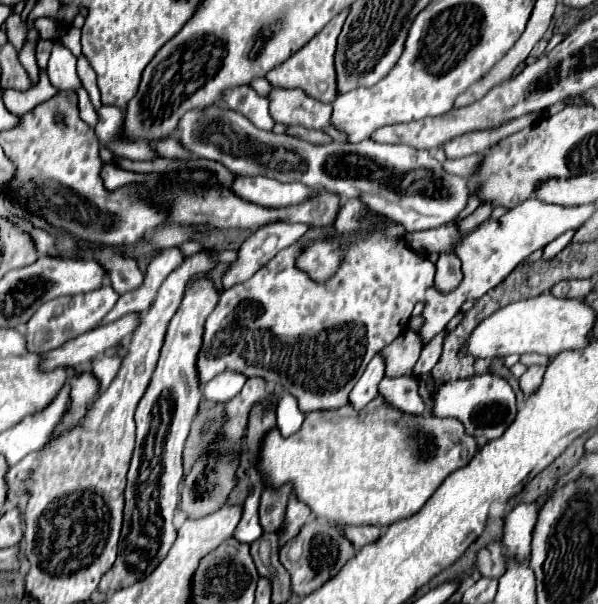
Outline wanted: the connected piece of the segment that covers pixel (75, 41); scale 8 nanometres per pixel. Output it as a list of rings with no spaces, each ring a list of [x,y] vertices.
[[[70,26],[61,37],[61,42],[72,52],[72,54],[76,58],[78,58],[81,55],[82,47],[80,29],[74,26]]]

